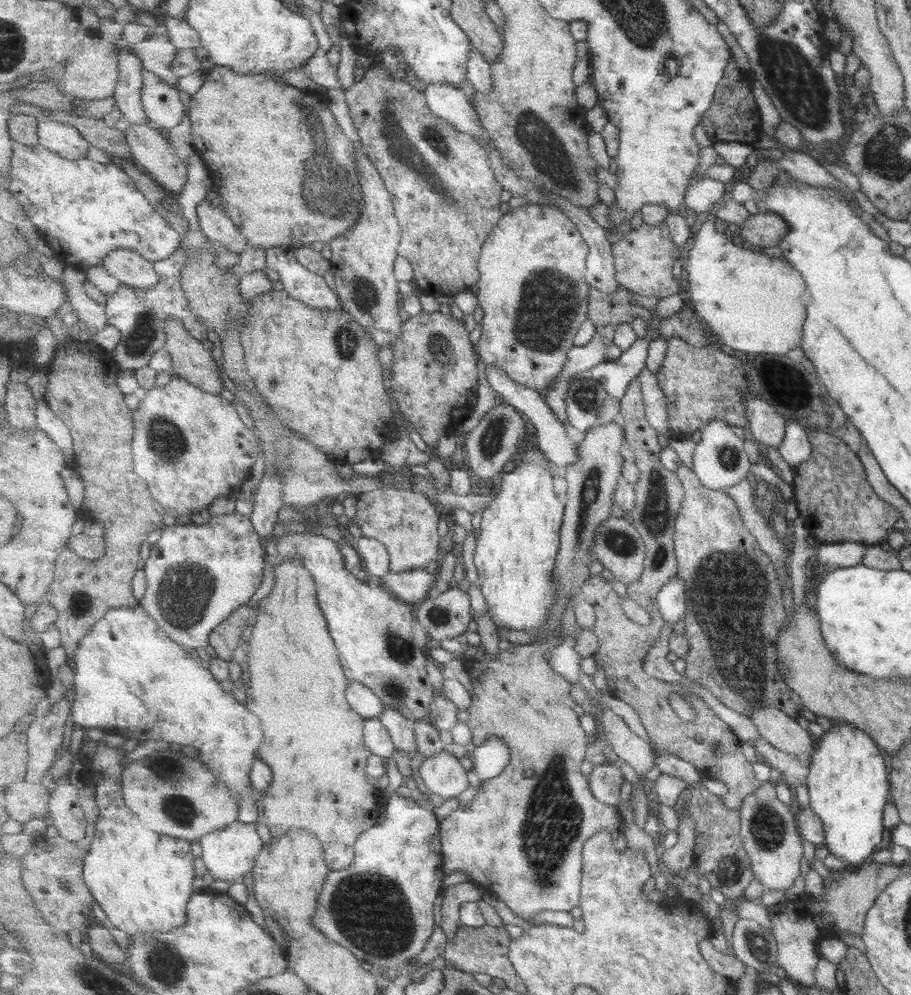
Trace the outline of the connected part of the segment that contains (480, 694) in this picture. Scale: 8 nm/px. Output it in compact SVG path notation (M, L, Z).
M566 636L546 637L546 640L501 650L496 659L485 652L482 660L469 658L465 661L474 693L474 704L467 710L469 716L466 721L474 736L472 743L482 746L490 737L502 737L508 740L512 762L498 778L482 782L468 808L460 806L441 822L446 874L461 871L472 876L472 880L481 883L490 893L495 893L517 916L528 921L545 910L572 913L574 908L581 906L585 867L582 856L587 846L584 840L590 840L606 830L621 853L629 848L619 807L604 804L592 790L590 776L582 774L591 738L582 728L579 715L574 710L578 702L572 697L572 690L576 687L556 672L548 660L548 651L564 643Z

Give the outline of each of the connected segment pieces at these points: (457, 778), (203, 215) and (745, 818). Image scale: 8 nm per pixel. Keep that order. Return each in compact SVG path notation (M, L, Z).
M449 749L427 757L419 772L427 788L447 800L458 798L470 788L468 770Z
M206 200L199 207L199 218L202 230L210 236L212 244L228 246L234 252L244 252L251 246L248 237L234 220Z
M762 781L754 793L744 798L740 810L740 837L744 850L752 864L754 877L762 883L766 890L786 891L801 875L803 848L798 832L796 818L791 807L786 806L775 791L775 782Z

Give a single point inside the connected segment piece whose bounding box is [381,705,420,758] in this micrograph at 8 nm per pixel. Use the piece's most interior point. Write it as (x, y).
(405, 737)

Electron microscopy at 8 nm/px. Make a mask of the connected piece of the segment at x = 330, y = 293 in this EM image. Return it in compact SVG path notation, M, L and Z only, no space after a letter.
M274 247L267 250L268 267L280 274L284 288L292 297L303 300L316 308L343 308L339 294L332 290L324 275L316 274L304 266L288 247Z

